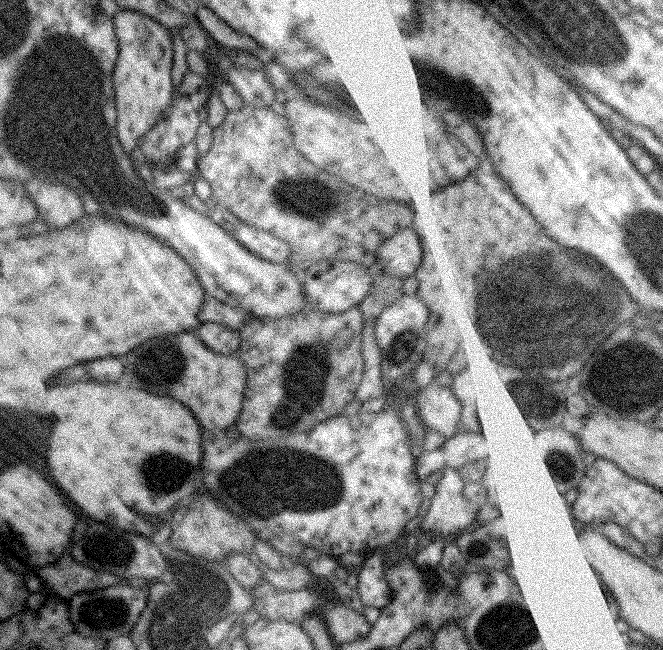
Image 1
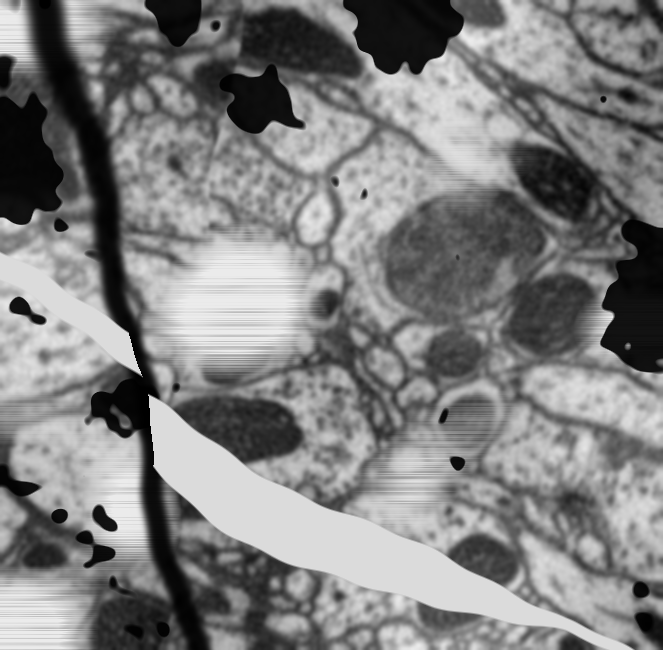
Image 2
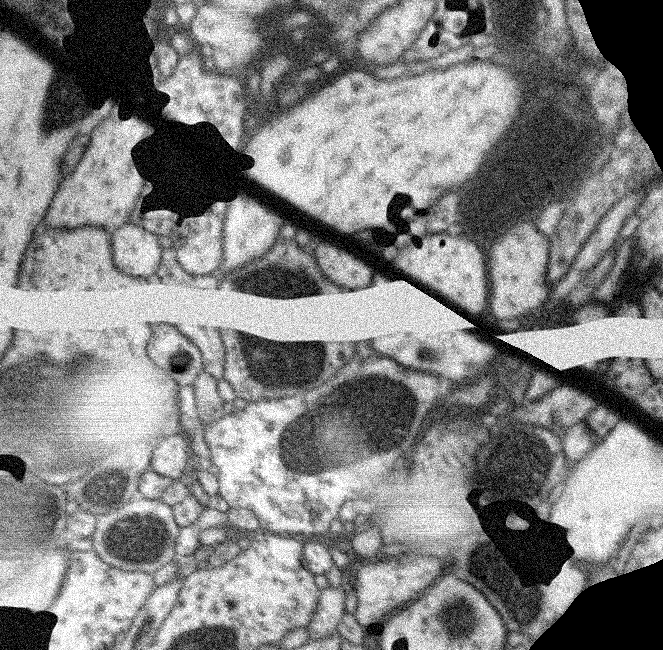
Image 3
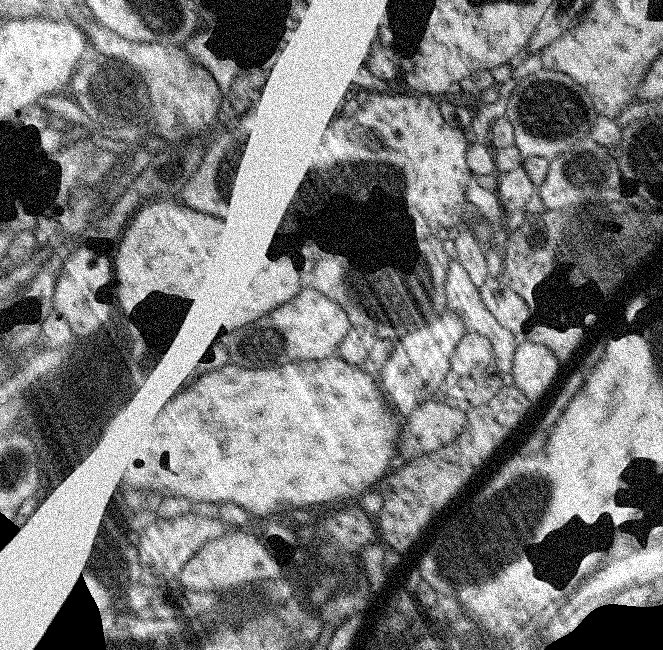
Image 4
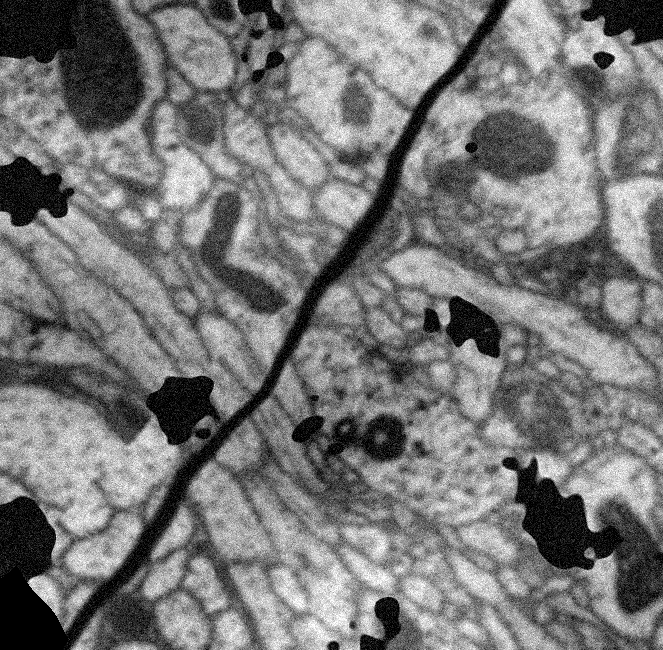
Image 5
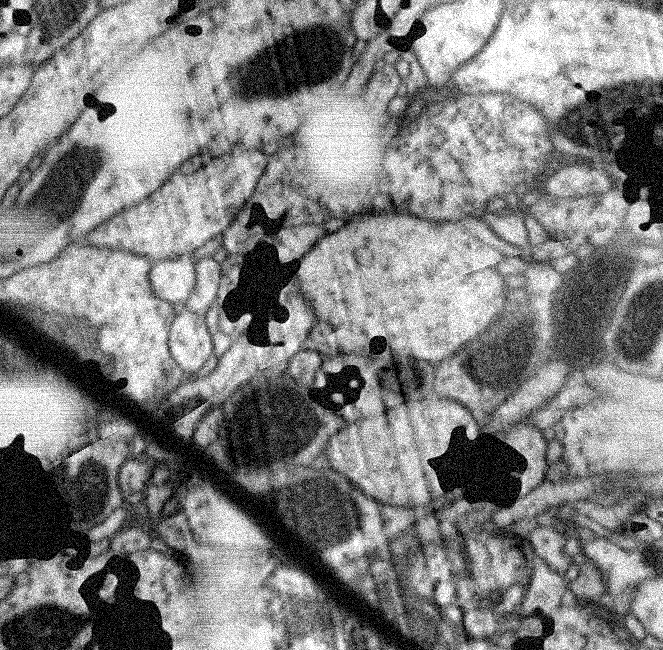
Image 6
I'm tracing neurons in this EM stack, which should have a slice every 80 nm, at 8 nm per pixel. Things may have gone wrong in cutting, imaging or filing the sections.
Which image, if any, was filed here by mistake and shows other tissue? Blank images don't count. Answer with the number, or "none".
5

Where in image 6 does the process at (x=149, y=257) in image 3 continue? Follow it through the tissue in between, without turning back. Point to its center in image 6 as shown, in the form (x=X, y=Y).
(x=171, y=279)

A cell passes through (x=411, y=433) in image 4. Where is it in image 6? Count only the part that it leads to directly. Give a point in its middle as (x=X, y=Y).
(x=285, y=246)

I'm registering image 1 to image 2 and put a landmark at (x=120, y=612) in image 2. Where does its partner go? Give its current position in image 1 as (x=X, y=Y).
(x=177, y=604)

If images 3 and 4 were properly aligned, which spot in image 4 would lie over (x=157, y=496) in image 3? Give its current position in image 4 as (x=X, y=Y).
(x=530, y=154)

